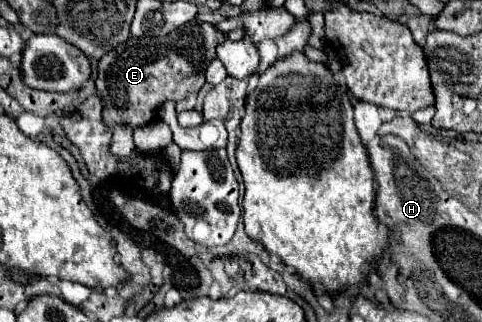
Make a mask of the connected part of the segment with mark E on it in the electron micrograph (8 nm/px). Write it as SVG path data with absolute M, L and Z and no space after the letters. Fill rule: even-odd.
M195 20L179 26L177 30L173 30L171 34L163 36L163 38L129 38L125 48L119 48L119 52L111 50L107 52L101 60L99 60L99 72L97 72L97 80L95 86L97 90L103 94L105 102L103 102L103 120L107 120L107 126L115 126L115 124L129 124L133 128L151 122L153 118L157 118L157 106L165 100L183 100L185 96L189 96L191 92L199 92L205 84L205 70L211 64L211 60L215 58L215 46L225 38L225 34L217 32L211 24L199 24Z

